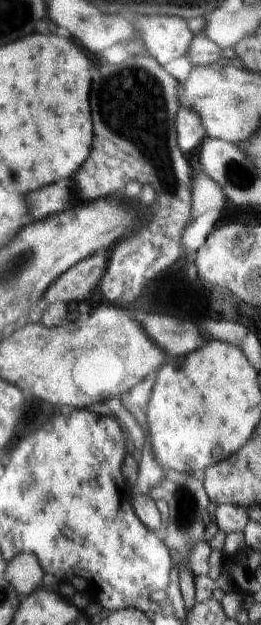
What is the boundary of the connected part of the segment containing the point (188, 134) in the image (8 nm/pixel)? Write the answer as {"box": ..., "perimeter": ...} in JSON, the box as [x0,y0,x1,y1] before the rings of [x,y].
{"box":[175,107,206,152],"perimeter":[[[184,107],[178,109],[175,120],[177,144],[182,152],[196,150],[206,137],[202,121],[194,110]]]}

